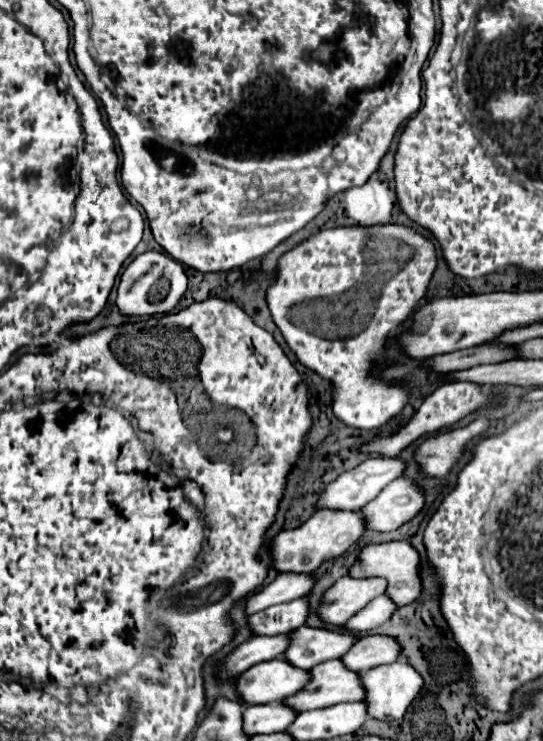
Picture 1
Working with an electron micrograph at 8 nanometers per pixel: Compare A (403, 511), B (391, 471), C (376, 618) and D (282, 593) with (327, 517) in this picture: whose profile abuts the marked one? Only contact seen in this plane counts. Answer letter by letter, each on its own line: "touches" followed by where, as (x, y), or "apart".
A: touches (364, 519)
B: touches (338, 509)
C: apart
D: touches (296, 572)

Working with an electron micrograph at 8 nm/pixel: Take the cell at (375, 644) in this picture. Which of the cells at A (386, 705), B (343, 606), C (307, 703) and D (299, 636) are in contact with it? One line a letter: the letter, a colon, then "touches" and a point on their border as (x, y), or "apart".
A: touches (381, 664)
B: apart
C: touches (348, 668)
D: touches (351, 647)

